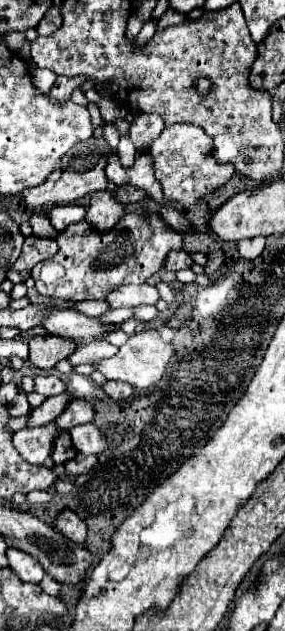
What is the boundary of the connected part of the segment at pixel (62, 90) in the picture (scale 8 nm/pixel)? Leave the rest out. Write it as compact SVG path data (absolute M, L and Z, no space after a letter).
M58 76L56 82L54 82L54 86L52 86L52 90L50 90L50 94L52 94L56 100L66 102L66 100L70 100L74 88L78 88L82 82L84 82L84 80L74 80L74 78L68 78L68 76Z

